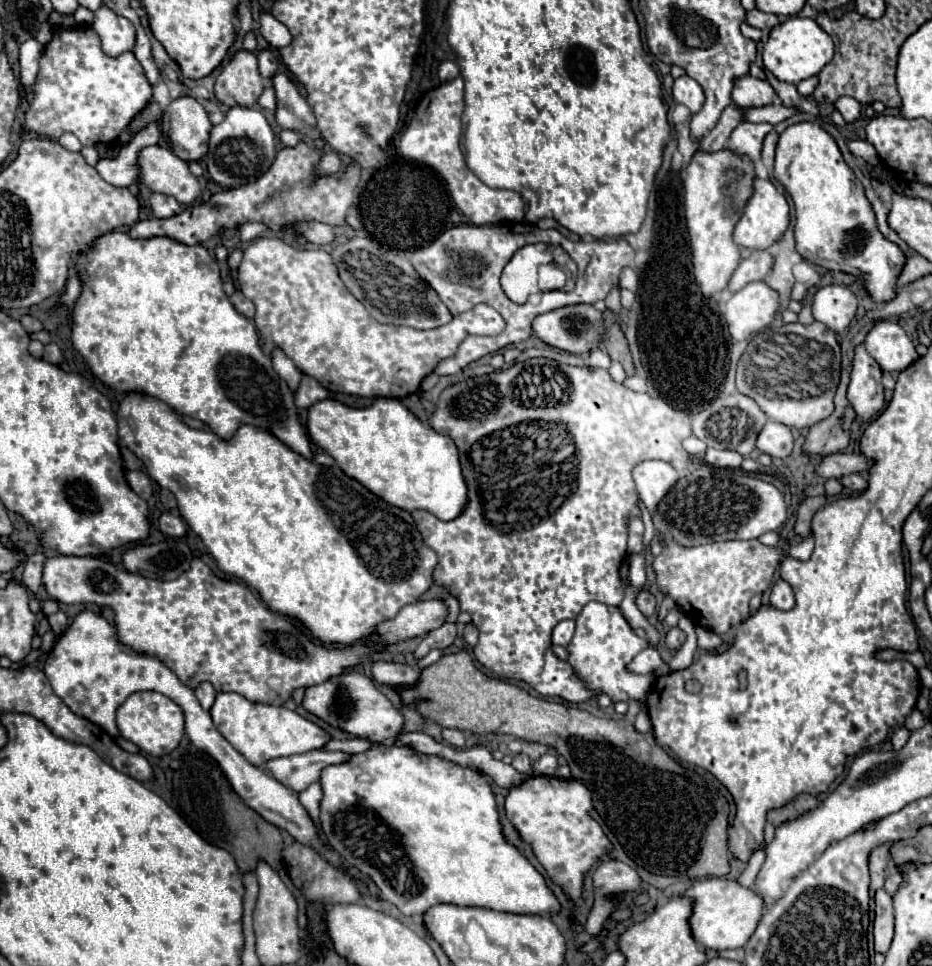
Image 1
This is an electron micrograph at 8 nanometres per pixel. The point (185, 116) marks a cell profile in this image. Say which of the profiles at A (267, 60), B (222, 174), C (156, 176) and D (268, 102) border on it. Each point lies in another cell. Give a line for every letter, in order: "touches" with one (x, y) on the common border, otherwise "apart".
A: apart
B: touches (208, 143)
C: touches (176, 155)
D: apart

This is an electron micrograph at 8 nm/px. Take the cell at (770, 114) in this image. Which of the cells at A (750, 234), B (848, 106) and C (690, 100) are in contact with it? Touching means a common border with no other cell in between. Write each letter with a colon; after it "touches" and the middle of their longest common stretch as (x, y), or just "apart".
A: apart
B: apart
C: apart

